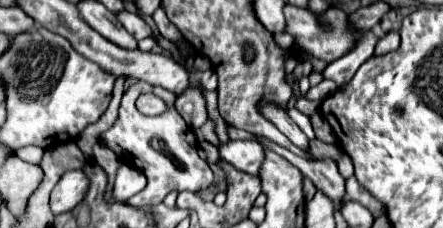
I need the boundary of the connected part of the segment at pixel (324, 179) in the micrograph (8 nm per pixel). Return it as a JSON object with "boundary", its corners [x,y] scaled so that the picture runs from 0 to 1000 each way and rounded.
{"boundary":[[[578,592],[578,610],[582,610],[600,654],[628,671],[628,680],[641,689],[650,715],[659,715],[668,741],[677,741],[677,759],[682,759],[686,776],[695,776],[695,785],[713,811],[713,829],[722,829],[727,846],[736,846],[736,855],[754,882],[754,899],[758,899],[758,917],[763,917],[763,899],[772,890],[781,838],[777,838],[777,785],[767,776],[763,732],[758,732],[754,706],[745,706],[745,697],[736,697],[736,706],[700,706],[700,697],[673,689],[673,680],[655,671],[650,654],[623,636],[623,627],[609,618],[605,601]]]}

